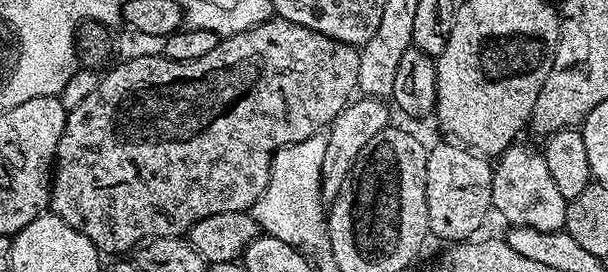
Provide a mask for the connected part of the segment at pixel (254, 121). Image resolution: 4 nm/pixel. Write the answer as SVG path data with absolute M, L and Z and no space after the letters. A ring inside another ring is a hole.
M273 16L259 26L220 40L218 47L192 61L174 61L162 55L131 57L128 61L112 64L92 89L88 88L79 102L70 106L65 131L55 152L53 180L51 182L50 212L55 213L69 227L81 231L99 248L100 254L127 255L139 249L144 242L157 237L183 237L201 219L221 215L225 211L247 211L265 191L271 174L271 158L278 149L301 143L322 134L345 106L356 96L359 80L359 49L346 45L329 35L321 35L301 23L289 23Z

